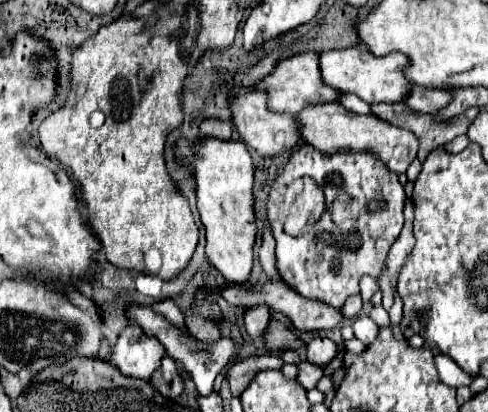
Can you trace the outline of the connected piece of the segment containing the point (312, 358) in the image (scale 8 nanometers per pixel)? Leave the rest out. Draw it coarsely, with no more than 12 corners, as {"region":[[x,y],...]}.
{"region":[[313,339],[307,345],[307,361],[327,365],[337,355],[331,339]]}

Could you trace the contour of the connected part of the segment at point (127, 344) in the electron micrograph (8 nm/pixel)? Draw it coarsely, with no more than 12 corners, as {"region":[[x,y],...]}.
{"region":[[139,325],[119,335],[111,363],[149,381],[165,349]]}

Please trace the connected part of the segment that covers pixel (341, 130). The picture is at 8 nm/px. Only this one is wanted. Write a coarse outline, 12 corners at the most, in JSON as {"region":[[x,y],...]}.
{"region":[[341,103],[299,113],[303,139],[325,153],[367,151],[405,173],[411,131]]}

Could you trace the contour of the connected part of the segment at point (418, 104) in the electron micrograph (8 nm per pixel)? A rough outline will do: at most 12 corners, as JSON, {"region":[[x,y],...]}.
{"region":[[413,85],[407,105],[433,115],[453,99],[449,91]]}

